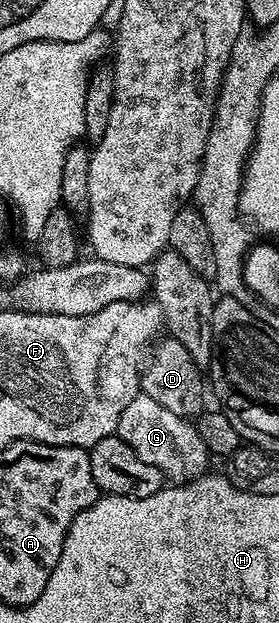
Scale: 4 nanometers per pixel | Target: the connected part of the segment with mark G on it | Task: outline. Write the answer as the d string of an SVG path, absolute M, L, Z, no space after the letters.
M138 394L123 410L117 423L116 435L120 436L143 462L155 466L165 475L166 481L173 484L186 484L196 476L206 475L205 468L211 461L211 453L203 442L196 423L192 419L173 414L167 406L159 406L155 398Z

